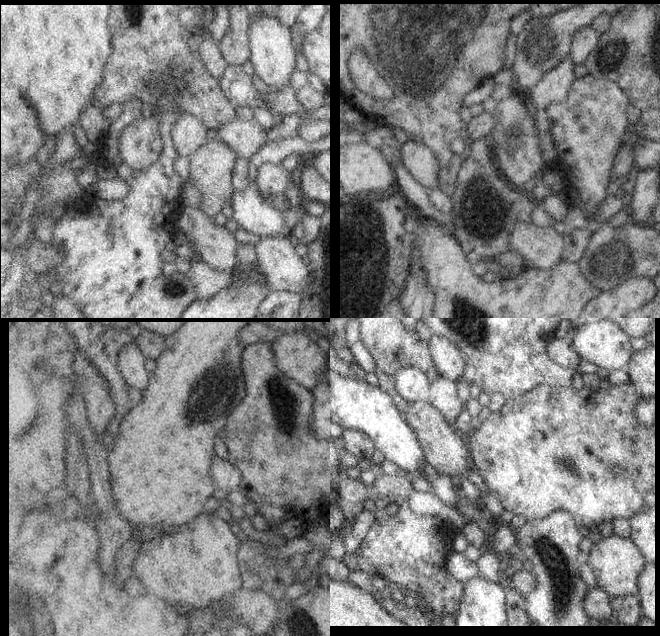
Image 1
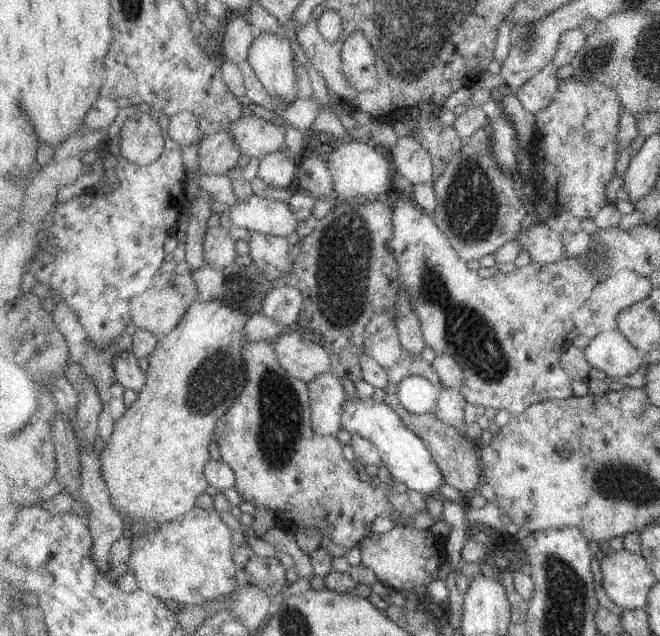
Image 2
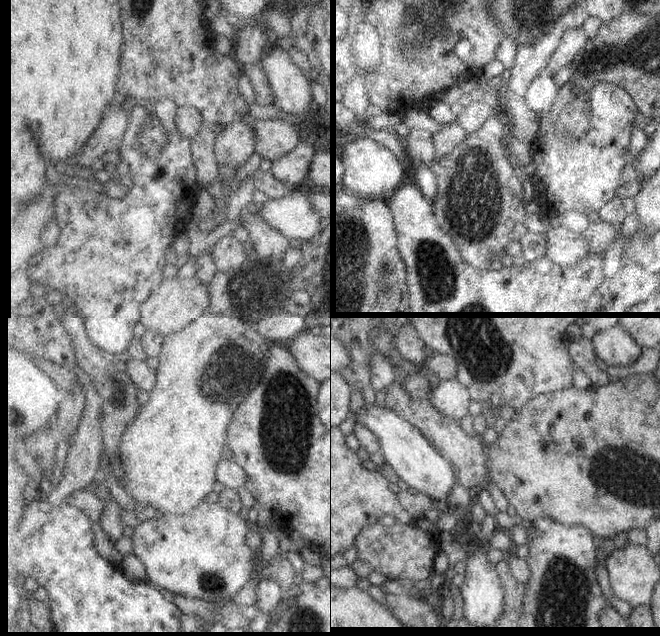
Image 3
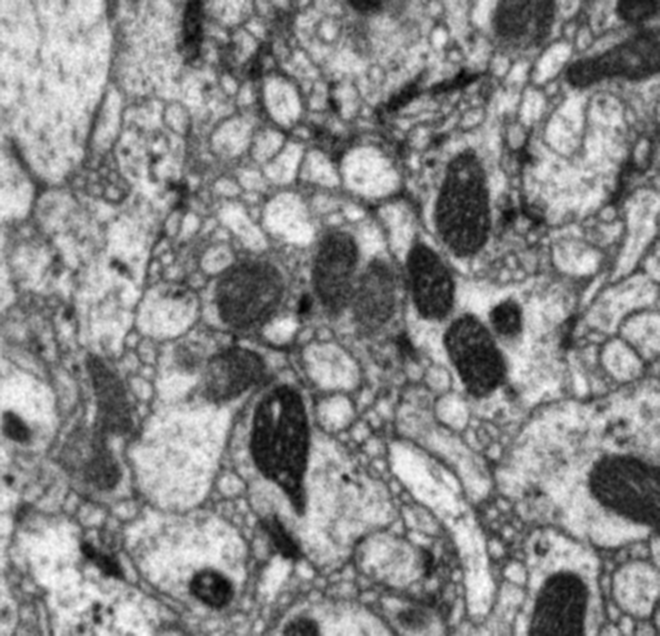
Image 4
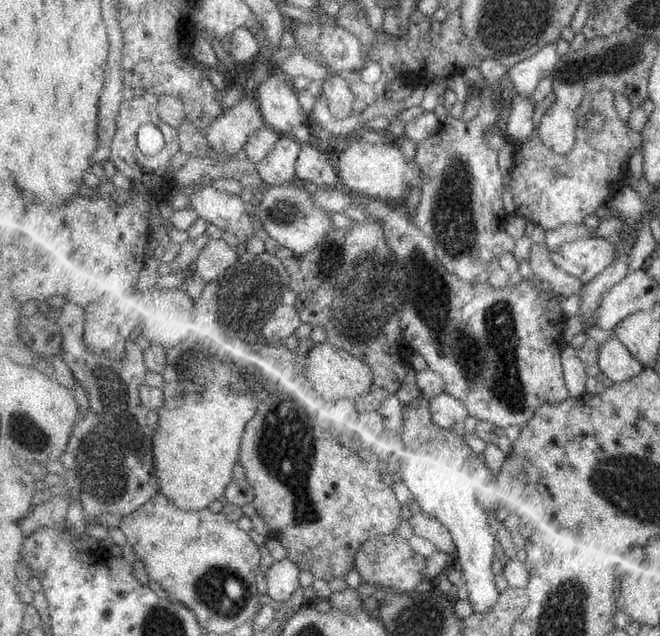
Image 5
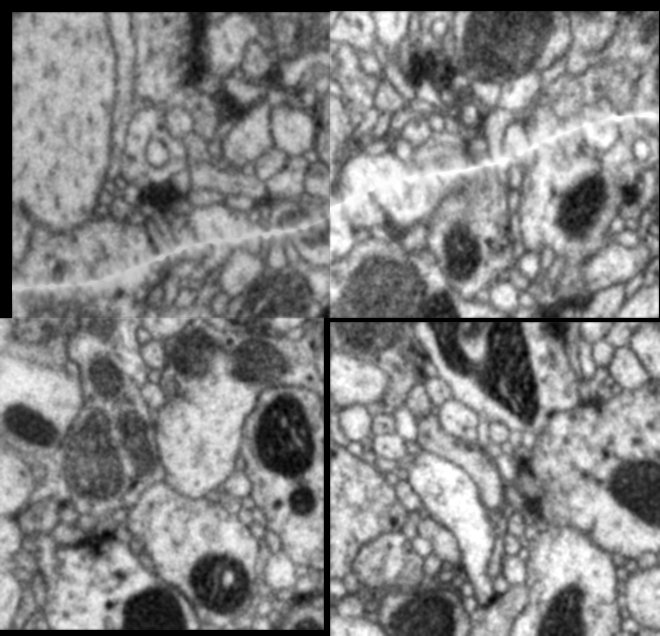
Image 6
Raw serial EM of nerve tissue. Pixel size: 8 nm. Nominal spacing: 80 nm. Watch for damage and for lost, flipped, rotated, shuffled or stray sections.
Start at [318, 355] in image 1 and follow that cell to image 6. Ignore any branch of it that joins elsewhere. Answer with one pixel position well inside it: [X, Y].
[353, 382]

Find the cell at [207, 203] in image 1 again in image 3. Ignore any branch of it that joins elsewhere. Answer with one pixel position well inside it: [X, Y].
[235, 146]

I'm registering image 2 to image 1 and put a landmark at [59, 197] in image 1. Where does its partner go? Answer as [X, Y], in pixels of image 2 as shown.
[58, 192]

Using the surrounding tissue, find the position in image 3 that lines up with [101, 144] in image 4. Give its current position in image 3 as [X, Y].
[111, 144]

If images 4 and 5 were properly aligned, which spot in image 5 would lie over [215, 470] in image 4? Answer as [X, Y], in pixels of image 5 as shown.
[220, 472]

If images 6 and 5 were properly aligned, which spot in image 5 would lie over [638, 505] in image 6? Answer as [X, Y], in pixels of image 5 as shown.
[627, 501]

